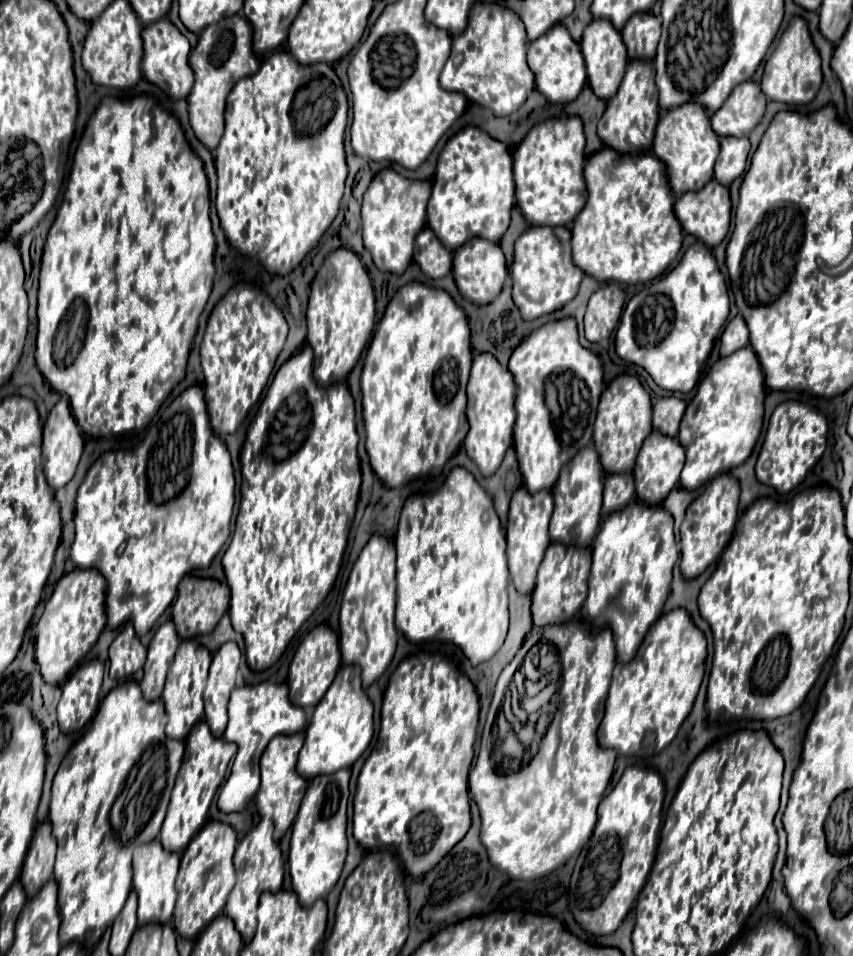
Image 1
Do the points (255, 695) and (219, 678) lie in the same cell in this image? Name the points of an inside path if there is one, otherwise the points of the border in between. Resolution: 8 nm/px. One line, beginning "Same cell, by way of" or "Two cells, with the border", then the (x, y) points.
Two cells, with the border (223, 737), (229, 720), (229, 716), (227, 713), (227, 705), (229, 704), (231, 693), (237, 685)

